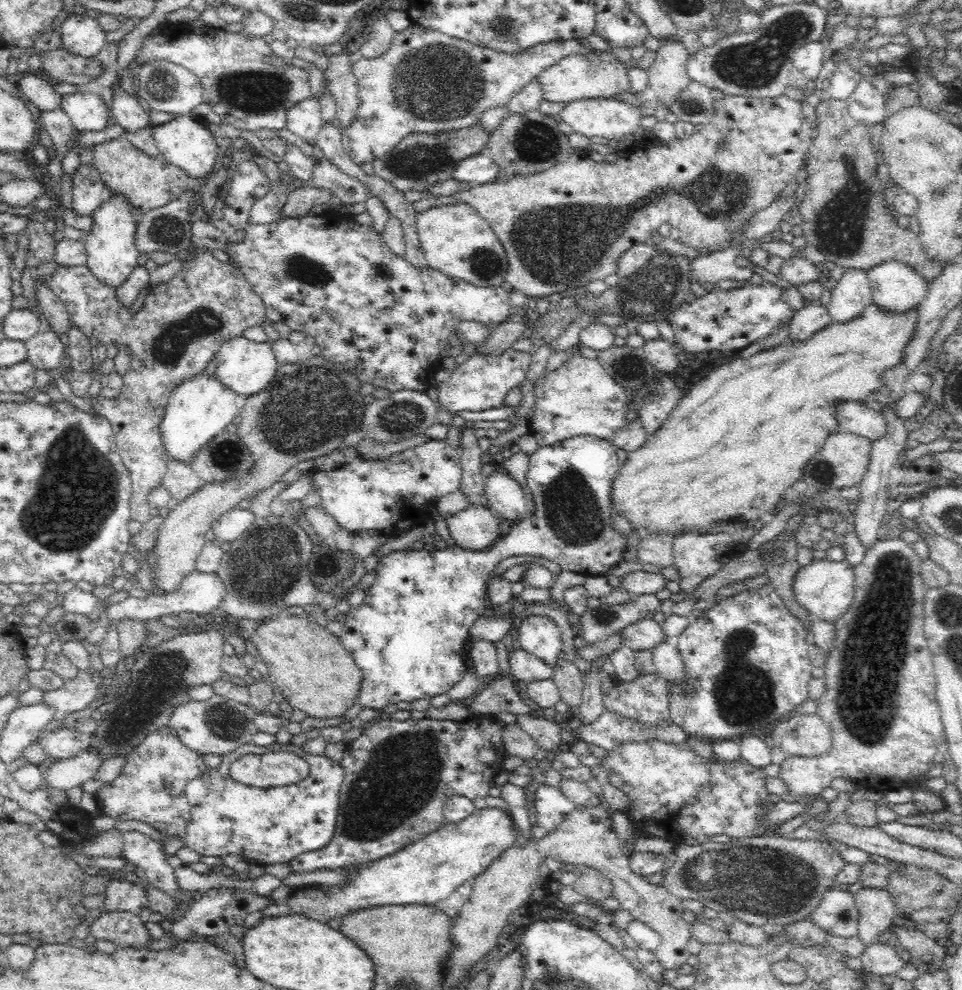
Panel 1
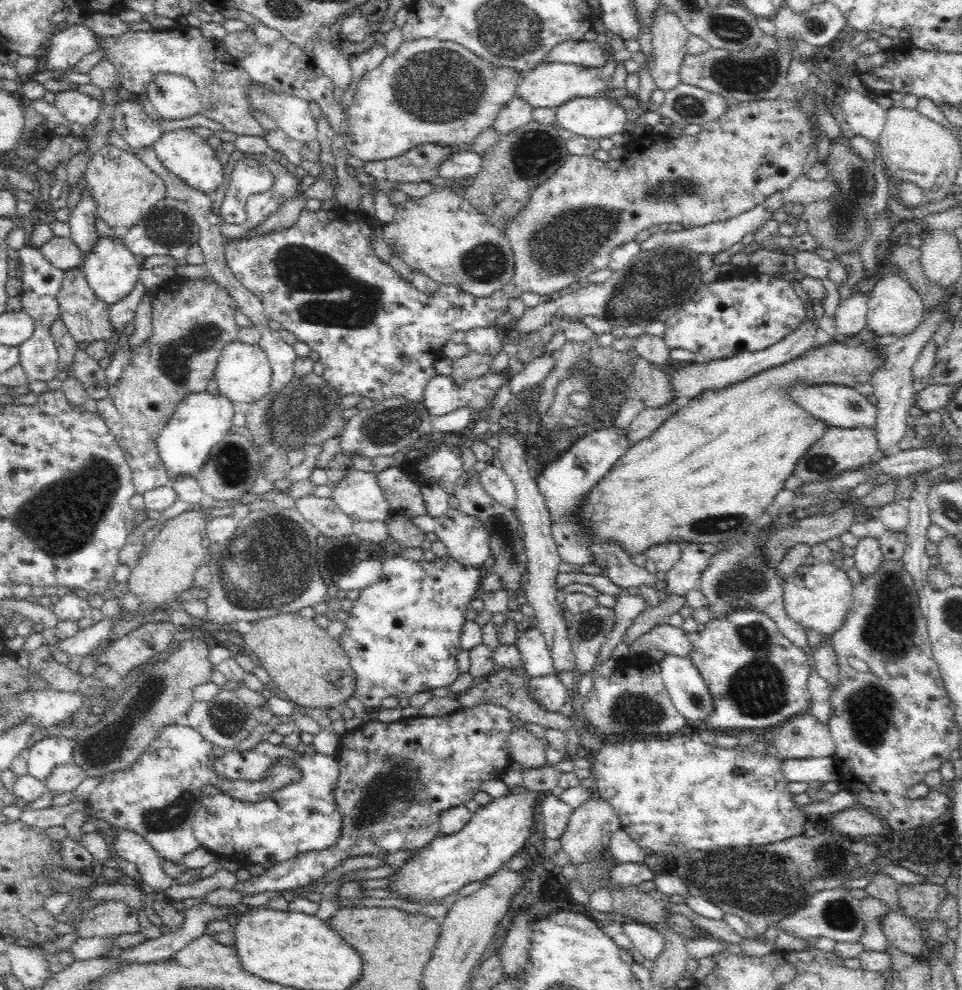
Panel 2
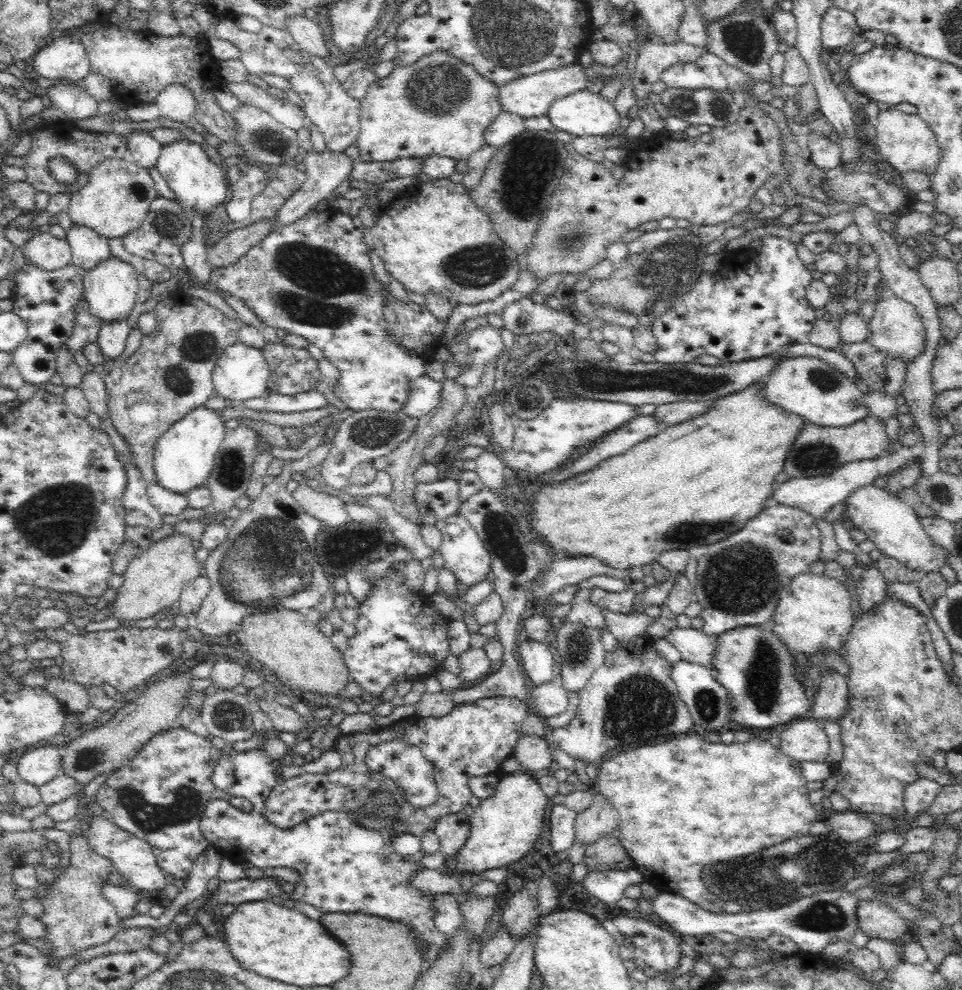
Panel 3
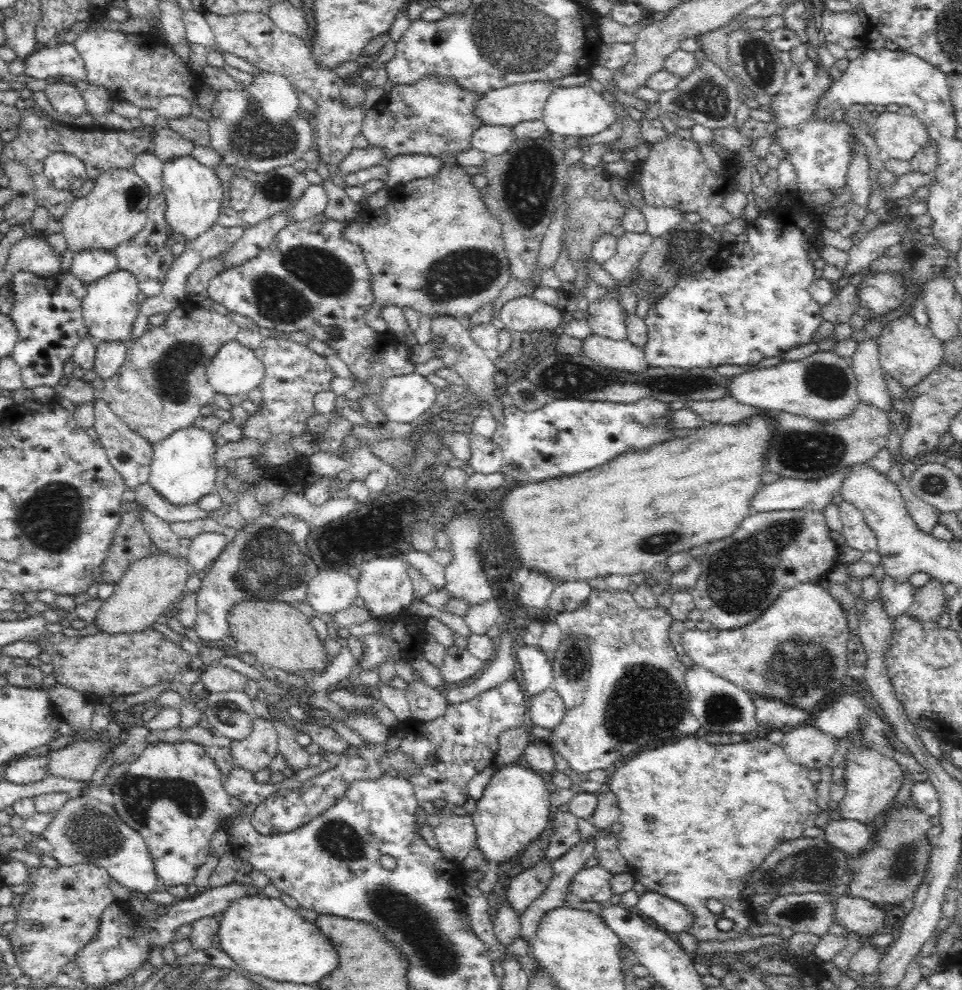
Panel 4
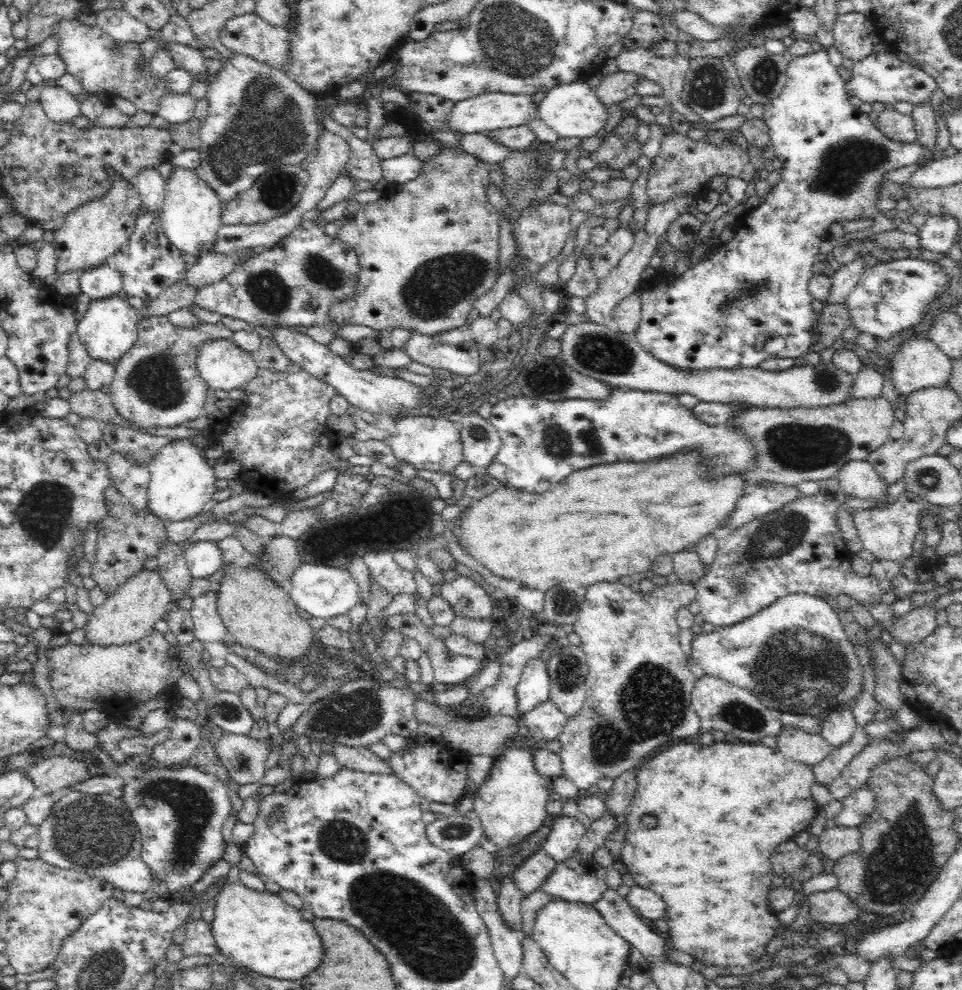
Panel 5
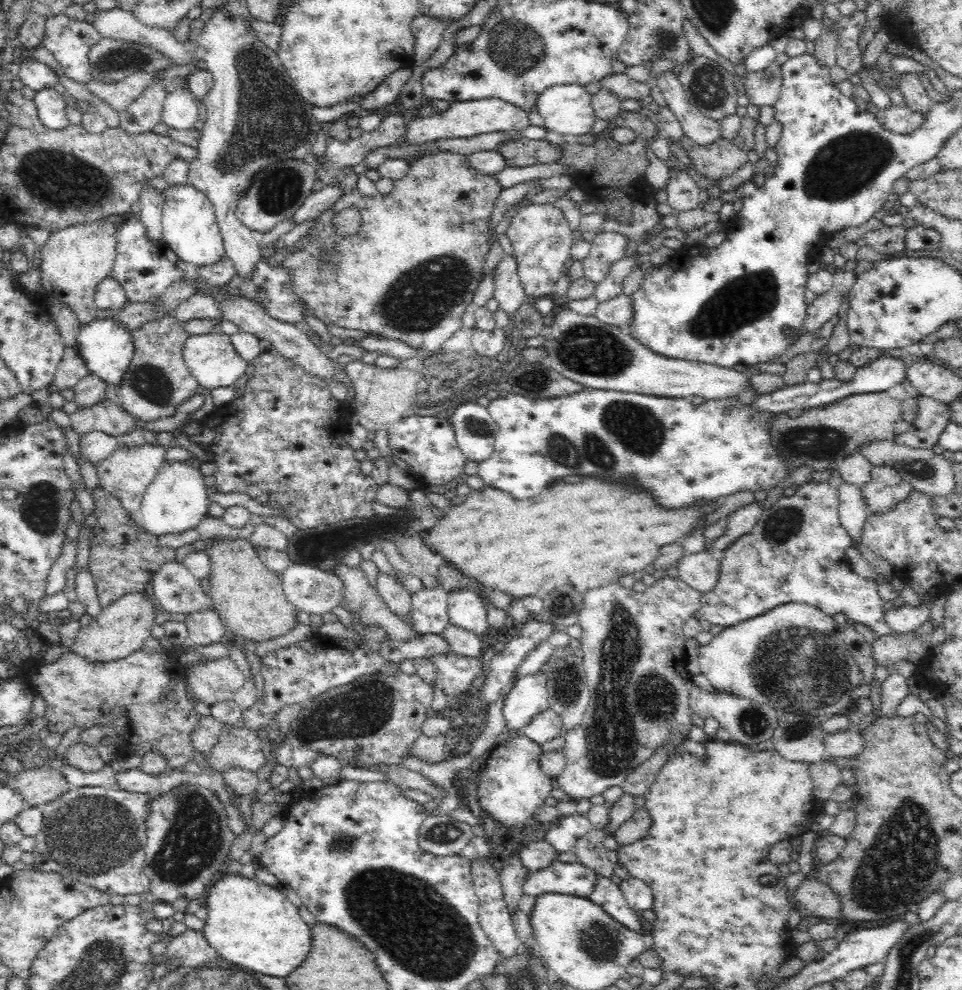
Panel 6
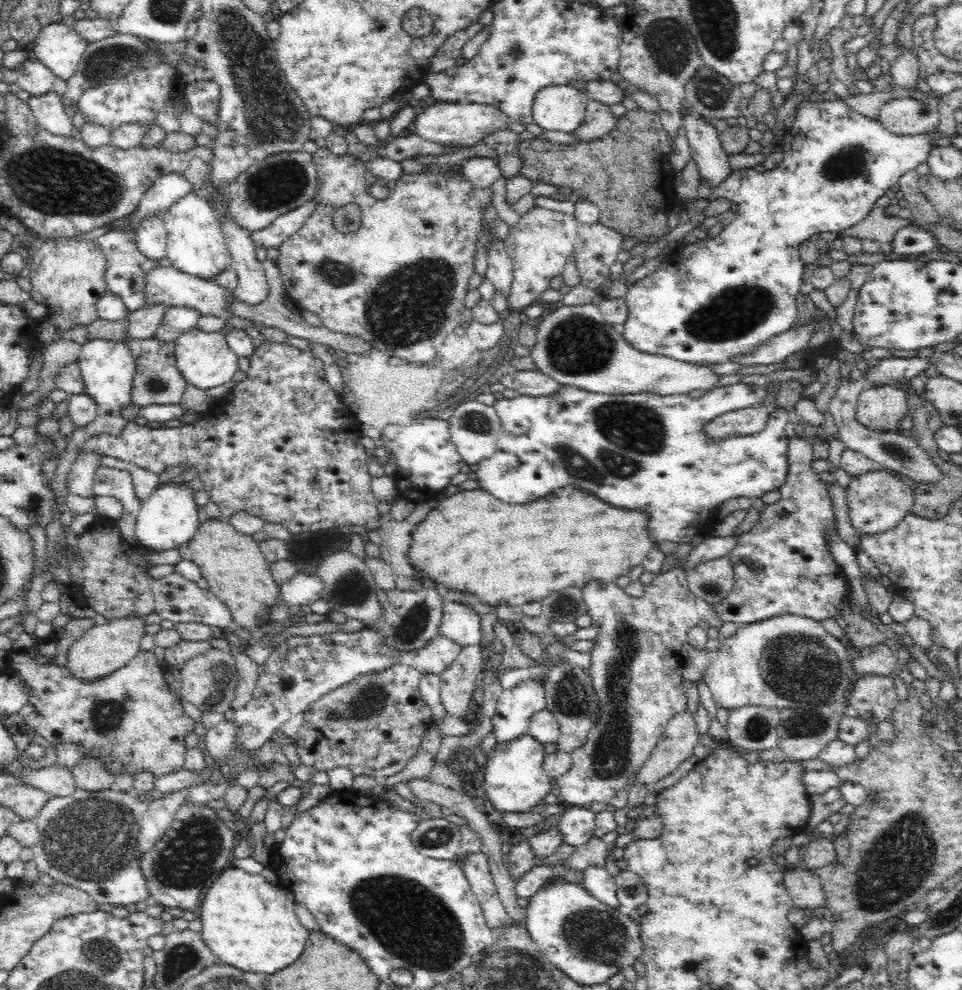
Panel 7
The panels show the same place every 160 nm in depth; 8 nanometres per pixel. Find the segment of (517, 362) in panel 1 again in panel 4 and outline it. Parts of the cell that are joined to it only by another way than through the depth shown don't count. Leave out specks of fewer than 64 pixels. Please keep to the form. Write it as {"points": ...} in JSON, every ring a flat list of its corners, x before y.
{"points":[[416,372,406,376,392,376,380,396,382,409,394,422,415,422,427,411,432,412,441,401,436,387]]}

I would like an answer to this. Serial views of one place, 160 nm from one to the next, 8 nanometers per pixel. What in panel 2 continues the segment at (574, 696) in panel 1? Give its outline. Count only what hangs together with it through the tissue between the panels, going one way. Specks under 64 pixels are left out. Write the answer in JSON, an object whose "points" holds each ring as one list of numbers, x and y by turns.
{"points":[[504,430,499,436,500,445,498,448,498,466,514,483,517,492,517,505,515,515,521,524,524,543,524,555,526,555,526,566,528,572,528,583,526,584,525,596,527,602,534,609,534,622,541,628,545,636,552,659,552,673,571,672,576,668,575,654,571,649,571,642,567,637,567,626,562,620,562,610,556,601,557,590,555,587,556,573,560,557,556,551,554,539,550,532,550,515,548,507,544,503,544,497,536,486,535,478,530,476,530,470,526,463,525,449,518,445,513,437,513,430]]}

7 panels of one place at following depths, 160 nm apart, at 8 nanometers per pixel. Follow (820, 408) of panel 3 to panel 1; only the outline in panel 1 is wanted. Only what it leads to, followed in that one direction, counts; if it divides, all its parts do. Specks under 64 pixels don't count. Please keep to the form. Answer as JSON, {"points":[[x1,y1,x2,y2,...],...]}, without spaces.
{"points":[[844,402,836,408,840,429,874,442,887,435,887,420,882,413,874,412,859,402]]}

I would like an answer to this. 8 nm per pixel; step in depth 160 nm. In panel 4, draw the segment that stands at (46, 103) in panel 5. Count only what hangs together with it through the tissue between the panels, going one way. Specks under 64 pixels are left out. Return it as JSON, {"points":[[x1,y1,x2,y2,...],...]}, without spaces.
{"points":[[63,81,51,83,47,84,44,90,50,104,58,114,70,114,76,117,89,113,83,94,76,89,75,84]]}

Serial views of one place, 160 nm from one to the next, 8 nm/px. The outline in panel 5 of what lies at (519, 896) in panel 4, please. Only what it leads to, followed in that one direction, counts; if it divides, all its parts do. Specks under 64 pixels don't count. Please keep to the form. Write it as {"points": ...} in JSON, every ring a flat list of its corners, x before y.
{"points":[[542,849,527,858,524,864,514,871,511,879,525,897,542,889,542,884,554,872,557,864,558,862]]}

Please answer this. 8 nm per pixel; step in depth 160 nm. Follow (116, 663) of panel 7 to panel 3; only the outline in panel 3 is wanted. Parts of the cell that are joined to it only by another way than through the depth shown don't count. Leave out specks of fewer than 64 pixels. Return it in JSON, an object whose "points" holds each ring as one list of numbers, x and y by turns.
{"points":[[173,532,158,542,153,542,138,558,135,558,124,571,122,586,117,589,117,596,113,602,112,615,125,621,146,619,153,615,167,611,174,607,179,600,184,587,200,576,200,561,196,559,196,548,192,545,194,538,187,534]]}

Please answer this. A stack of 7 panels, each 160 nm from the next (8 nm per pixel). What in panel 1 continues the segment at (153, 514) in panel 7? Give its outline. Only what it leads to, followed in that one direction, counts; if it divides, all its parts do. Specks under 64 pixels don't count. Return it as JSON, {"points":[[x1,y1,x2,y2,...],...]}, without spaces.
{"points":[[206,372,195,375,172,390,160,425,162,442,168,457,189,463,207,442,218,432,230,429,230,422,239,414,236,405,236,393,230,391,220,379]]}

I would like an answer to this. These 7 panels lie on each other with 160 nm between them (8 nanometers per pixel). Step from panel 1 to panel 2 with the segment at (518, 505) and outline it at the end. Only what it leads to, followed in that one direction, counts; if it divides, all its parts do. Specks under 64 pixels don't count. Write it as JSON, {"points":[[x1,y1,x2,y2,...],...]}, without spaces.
{"points":[[490,463,486,470,479,474,484,490,500,506,514,511,517,505,517,492,505,471,498,465]]}

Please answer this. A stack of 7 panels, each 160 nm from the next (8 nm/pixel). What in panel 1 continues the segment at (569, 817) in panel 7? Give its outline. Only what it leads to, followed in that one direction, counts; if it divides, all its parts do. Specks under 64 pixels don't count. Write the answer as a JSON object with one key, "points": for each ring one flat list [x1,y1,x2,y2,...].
{"points":[[540,784,536,794,536,825,548,833,553,832,574,810,576,806,566,799,559,787]]}

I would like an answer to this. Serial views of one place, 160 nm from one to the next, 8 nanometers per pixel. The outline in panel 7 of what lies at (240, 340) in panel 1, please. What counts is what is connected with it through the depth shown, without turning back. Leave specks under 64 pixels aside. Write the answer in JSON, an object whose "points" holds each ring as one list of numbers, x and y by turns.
{"points":[[194,329,182,334,175,342,177,368,186,383,202,391,230,383,239,371,238,356,230,349,226,336,222,333,206,333]]}

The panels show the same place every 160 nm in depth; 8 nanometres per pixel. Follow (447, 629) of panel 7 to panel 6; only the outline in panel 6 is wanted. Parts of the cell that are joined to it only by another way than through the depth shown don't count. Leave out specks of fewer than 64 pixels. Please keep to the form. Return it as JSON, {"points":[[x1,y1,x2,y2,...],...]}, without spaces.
{"points":[[458,588,447,596,450,623,474,634,482,635,488,625,488,612,484,599,474,588]]}

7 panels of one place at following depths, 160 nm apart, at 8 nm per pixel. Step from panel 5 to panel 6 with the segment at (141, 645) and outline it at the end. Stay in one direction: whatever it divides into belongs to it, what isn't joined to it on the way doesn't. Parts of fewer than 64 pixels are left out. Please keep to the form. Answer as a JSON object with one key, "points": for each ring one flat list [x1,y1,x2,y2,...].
{"points":[[150,635,144,641,144,647,140,650,108,662,92,662,83,656,73,652,65,652,60,658,46,666,34,668,26,676,26,679,46,700,47,708,45,717,48,719,47,732,64,734,70,728,78,726,85,730,90,726,112,726,122,736,124,744,130,746,130,750,141,757,144,752,155,751,163,755,167,760,169,770,183,767,194,756,191,743,192,730,198,724,200,715,190,704,186,693,186,682,178,676,178,672,166,664,166,660,176,660,170,656,170,652,160,645,156,637]]}

